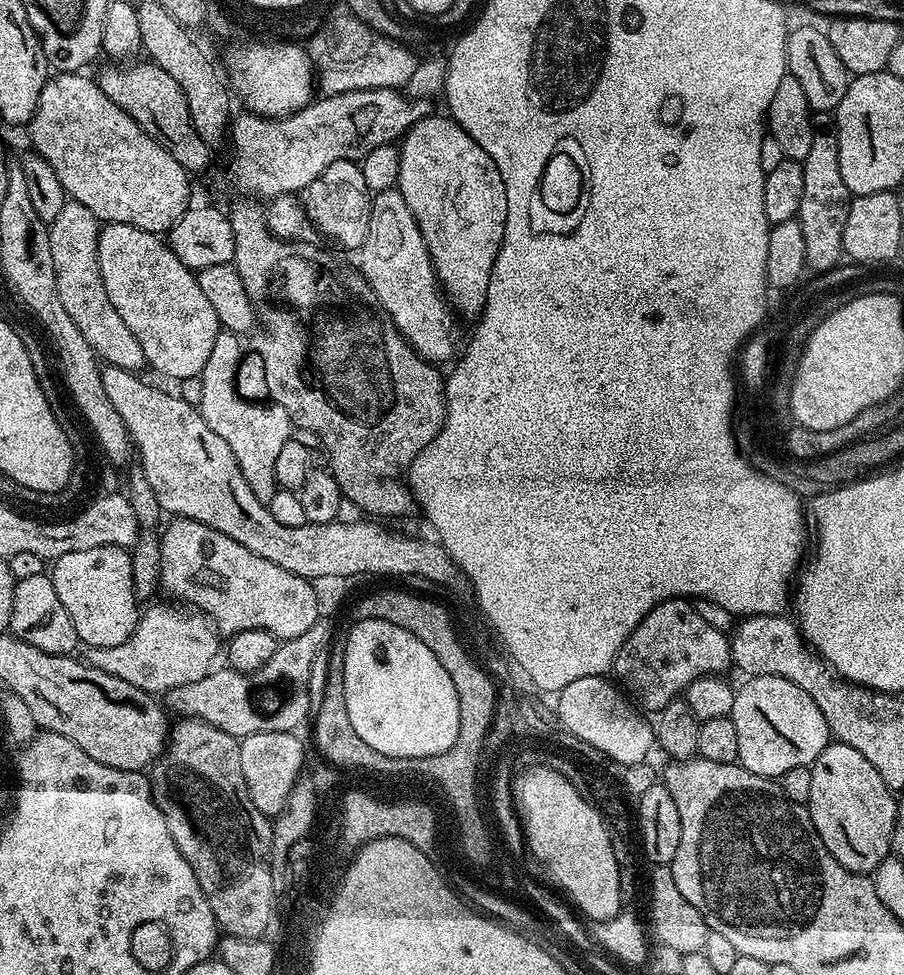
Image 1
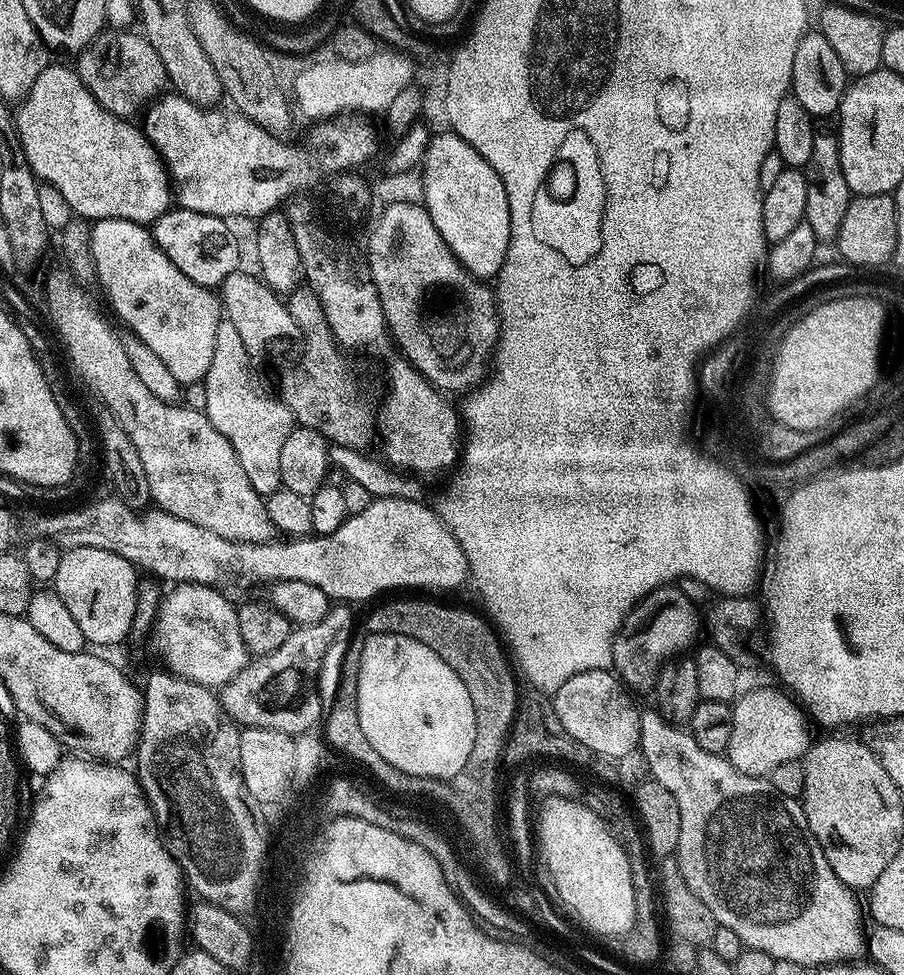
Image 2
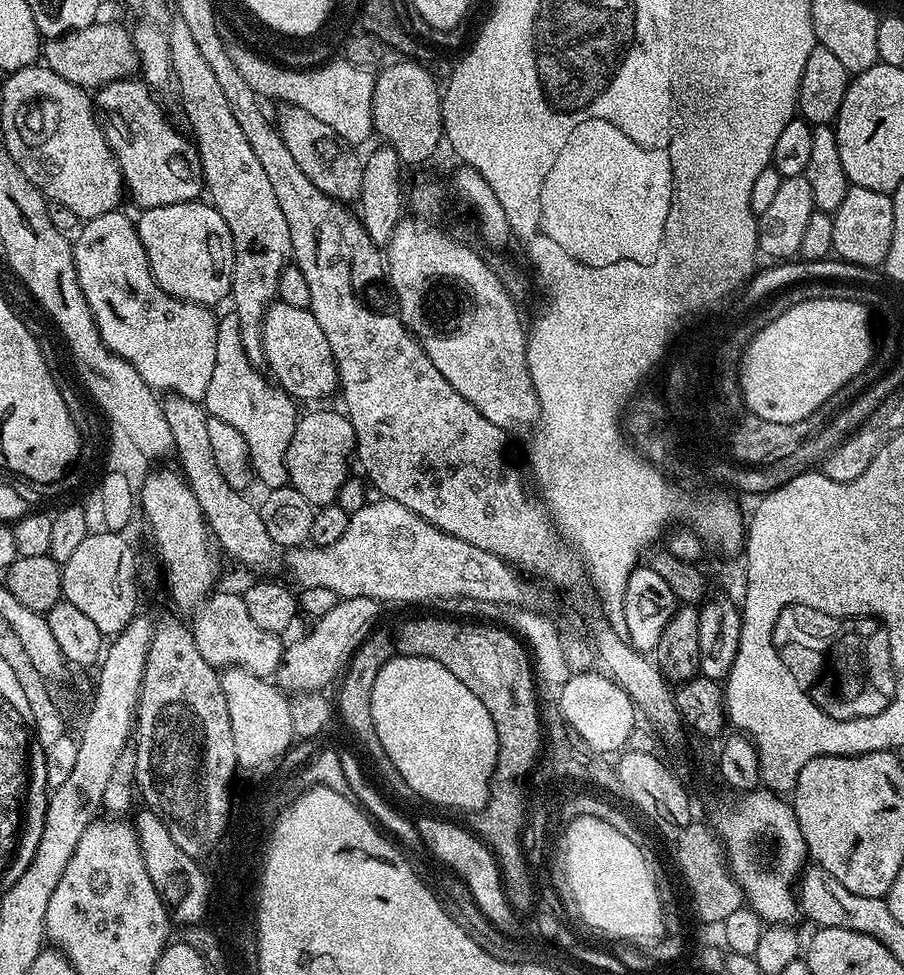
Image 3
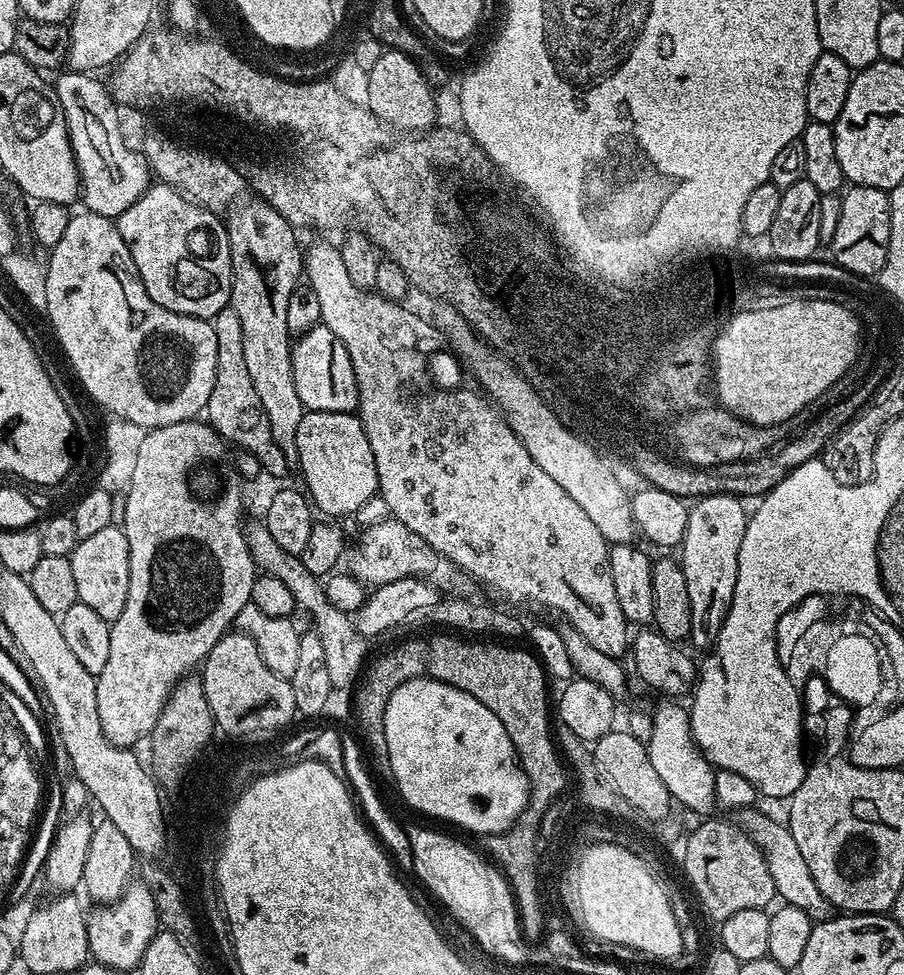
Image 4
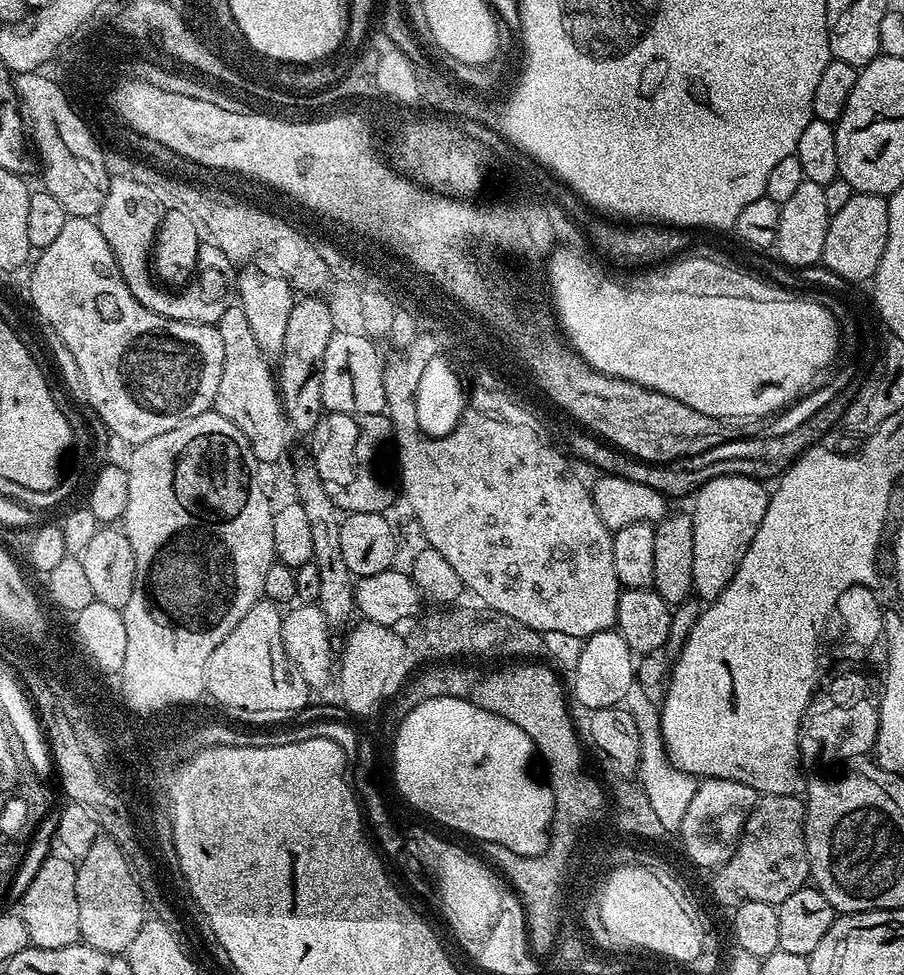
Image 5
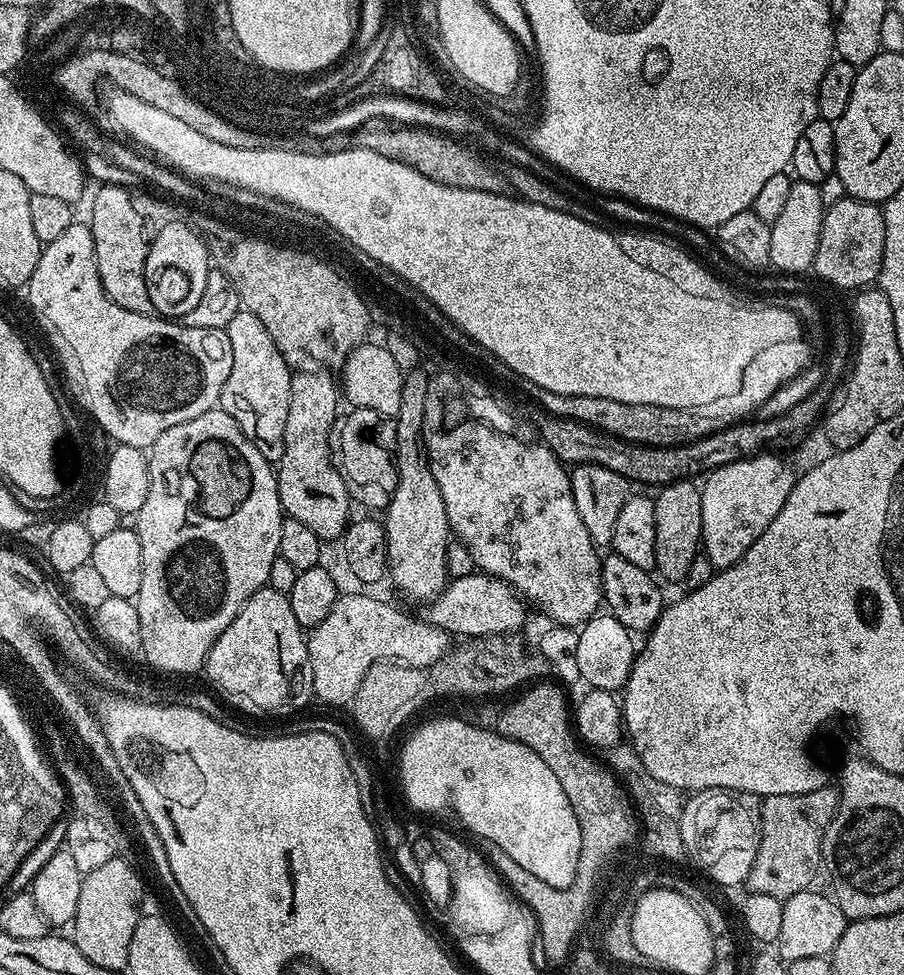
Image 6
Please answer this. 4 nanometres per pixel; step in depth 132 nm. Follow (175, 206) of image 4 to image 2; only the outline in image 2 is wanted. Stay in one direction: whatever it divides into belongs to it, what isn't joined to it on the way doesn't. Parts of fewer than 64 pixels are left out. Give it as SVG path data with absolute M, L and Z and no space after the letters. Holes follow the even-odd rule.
M176 206L163 212L151 225L150 231L162 254L166 254L166 258L170 258L170 262L174 262L174 266L178 266L178 270L190 278L190 282L216 290L231 272L241 267L240 248L228 224L227 219Z

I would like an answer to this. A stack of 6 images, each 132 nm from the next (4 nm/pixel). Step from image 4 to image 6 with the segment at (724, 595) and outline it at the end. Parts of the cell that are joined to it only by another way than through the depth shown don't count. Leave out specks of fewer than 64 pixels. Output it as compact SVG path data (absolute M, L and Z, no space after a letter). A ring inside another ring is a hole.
M761 454L738 462L730 462L703 477L702 498L702 555L716 570L734 566L758 542L758 538L778 518L778 510L786 506L790 490L796 485L797 473L780 454Z

